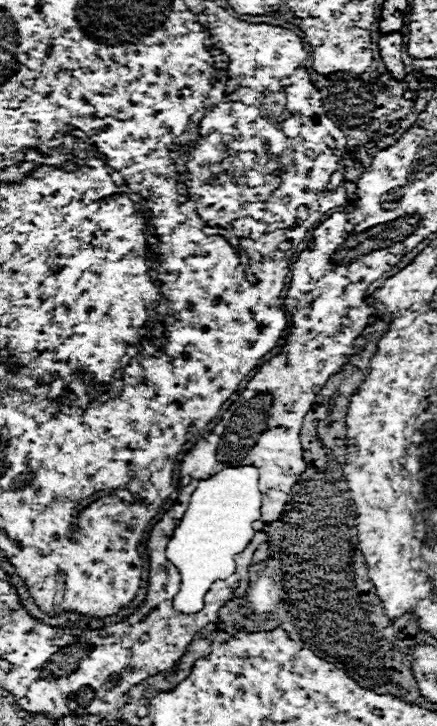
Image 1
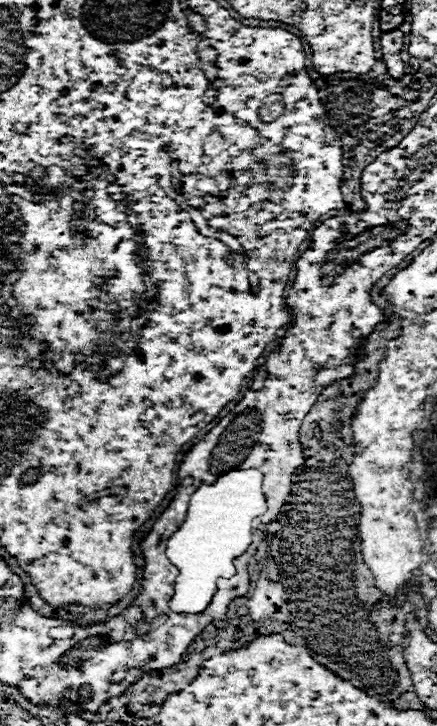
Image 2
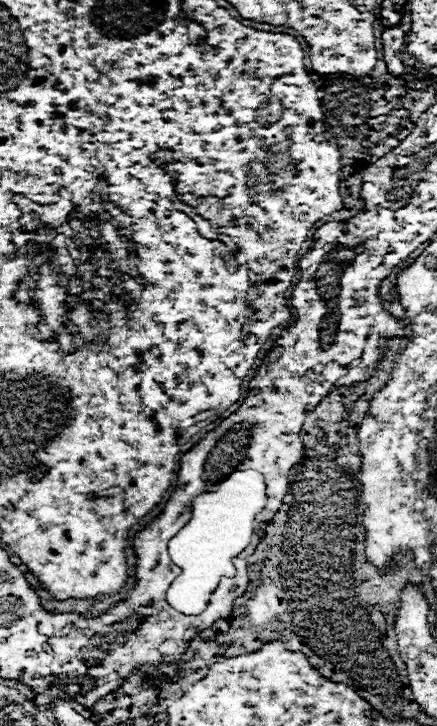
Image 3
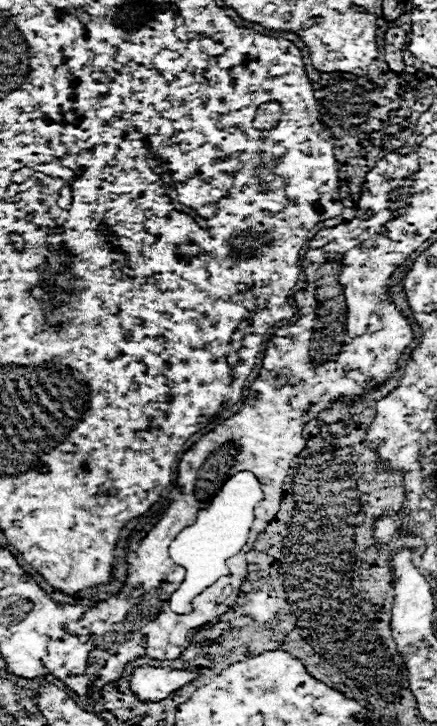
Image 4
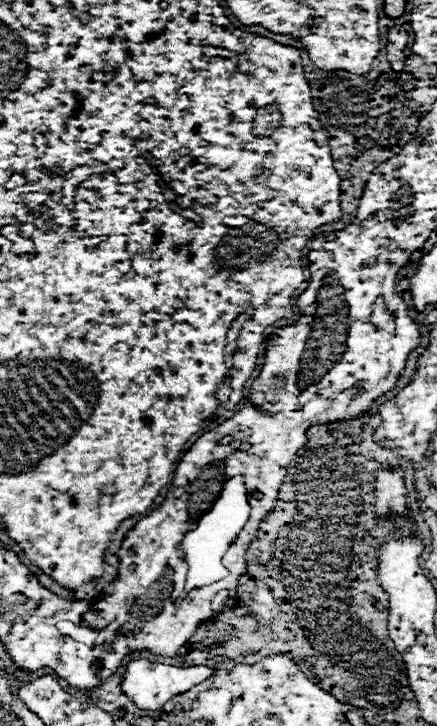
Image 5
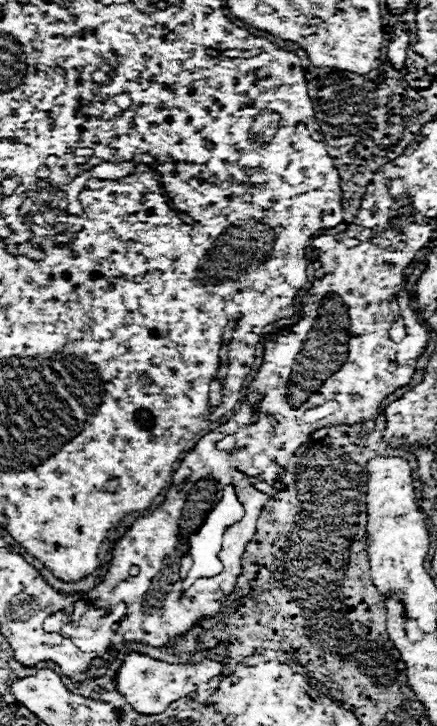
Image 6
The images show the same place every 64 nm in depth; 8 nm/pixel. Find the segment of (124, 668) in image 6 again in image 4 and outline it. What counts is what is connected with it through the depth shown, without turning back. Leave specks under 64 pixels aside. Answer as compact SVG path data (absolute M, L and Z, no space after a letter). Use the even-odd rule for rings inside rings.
M140 666L134 670L134 674L130 678L130 686L144 700L162 700L176 688L194 680L196 676L198 676L196 672Z

